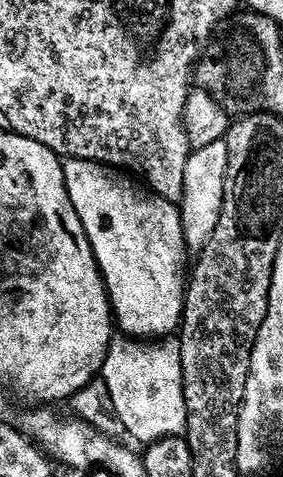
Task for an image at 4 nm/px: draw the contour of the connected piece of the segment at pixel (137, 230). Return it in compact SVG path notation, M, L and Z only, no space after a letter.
M76 156L63 160L63 181L67 197L73 210L77 210L77 218L81 218L81 226L91 243L95 265L103 276L118 331L132 338L167 338L178 329L179 321L183 319L185 245L179 210L164 196L148 190L142 183L135 182L135 185L131 185L126 178L128 179L121 174L120 169L102 164L100 160L86 160Z

